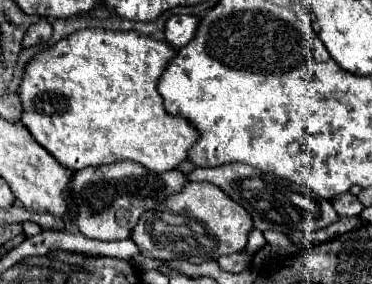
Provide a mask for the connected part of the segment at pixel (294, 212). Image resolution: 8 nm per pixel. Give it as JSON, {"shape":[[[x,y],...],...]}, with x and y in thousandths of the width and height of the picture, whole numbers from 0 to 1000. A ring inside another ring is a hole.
{"shape":[[[610,574],[610,581],[567,588],[567,595],[535,588],[508,609],[508,637],[556,637],[594,658],[605,680],[616,680],[626,708],[637,708],[642,722],[653,722],[653,736],[669,743],[669,757],[680,764],[680,792],[696,813],[723,813],[723,806],[755,813],[755,820],[858,813],[911,771],[895,722],[852,694],[852,680],[841,680],[836,665],[820,665],[815,651],[798,651],[734,616],[707,616],[702,602],[669,581]]]}

